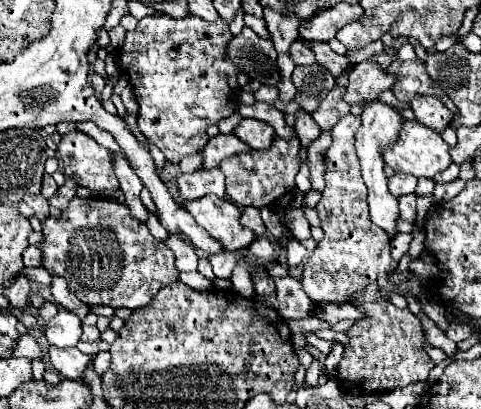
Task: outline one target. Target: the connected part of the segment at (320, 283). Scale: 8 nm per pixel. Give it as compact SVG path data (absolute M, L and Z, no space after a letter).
M346 115L332 127L332 145L326 151L326 189L322 191L322 199L316 205L318 217L322 221L324 237L318 247L310 253L304 273L302 273L302 287L306 295L314 301L332 301L344 303L350 295L362 291L366 285L376 283L384 299L390 293L412 293L420 295L424 291L426 279L412 273L412 281L408 285L392 287L388 283L388 275L396 269L396 261L390 257L390 241L384 231L380 231L368 213L366 203L366 185L360 177L360 163L354 151L354 135L358 131L360 117Z

